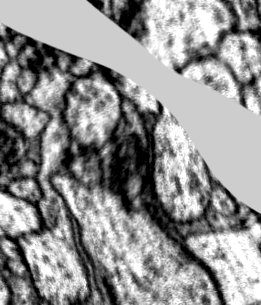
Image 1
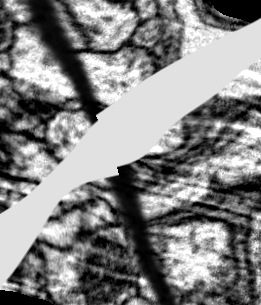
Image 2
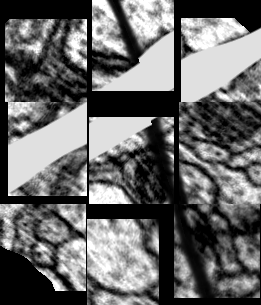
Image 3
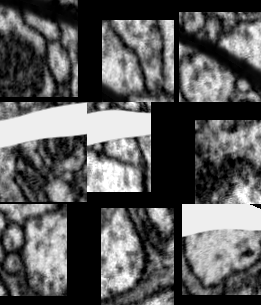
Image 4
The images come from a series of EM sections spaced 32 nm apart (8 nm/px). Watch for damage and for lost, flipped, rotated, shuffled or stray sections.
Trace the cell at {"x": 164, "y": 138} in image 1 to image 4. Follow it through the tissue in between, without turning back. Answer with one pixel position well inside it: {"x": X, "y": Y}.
{"x": 225, "y": 243}

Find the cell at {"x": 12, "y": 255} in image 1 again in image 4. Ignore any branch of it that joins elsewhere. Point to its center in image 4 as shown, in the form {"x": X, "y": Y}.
{"x": 14, "y": 240}

